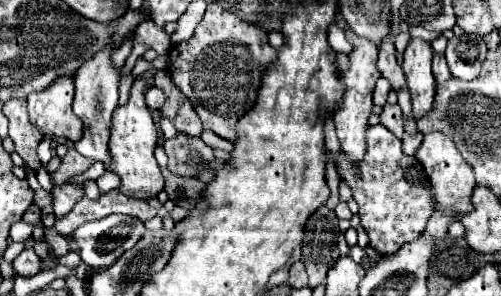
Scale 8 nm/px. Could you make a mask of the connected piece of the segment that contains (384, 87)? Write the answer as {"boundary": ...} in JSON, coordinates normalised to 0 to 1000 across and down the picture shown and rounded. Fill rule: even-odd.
{"boundary":[[[758,264],[750,277],[750,304],[747,304],[747,351],[766,358],[770,331],[774,331],[774,311],[778,311],[778,284],[770,277],[770,264]]]}

